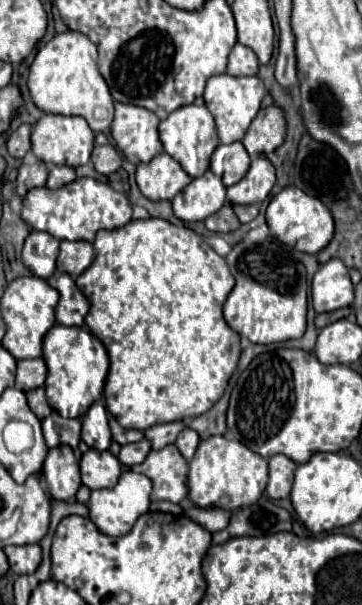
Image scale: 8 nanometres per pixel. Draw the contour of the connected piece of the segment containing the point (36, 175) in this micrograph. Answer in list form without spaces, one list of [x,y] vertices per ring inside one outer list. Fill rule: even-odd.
[[[35,161],[31,165],[23,163],[19,167],[19,175],[17,175],[17,195],[23,197],[29,189],[33,187],[43,187],[47,181],[47,165],[43,161]]]

